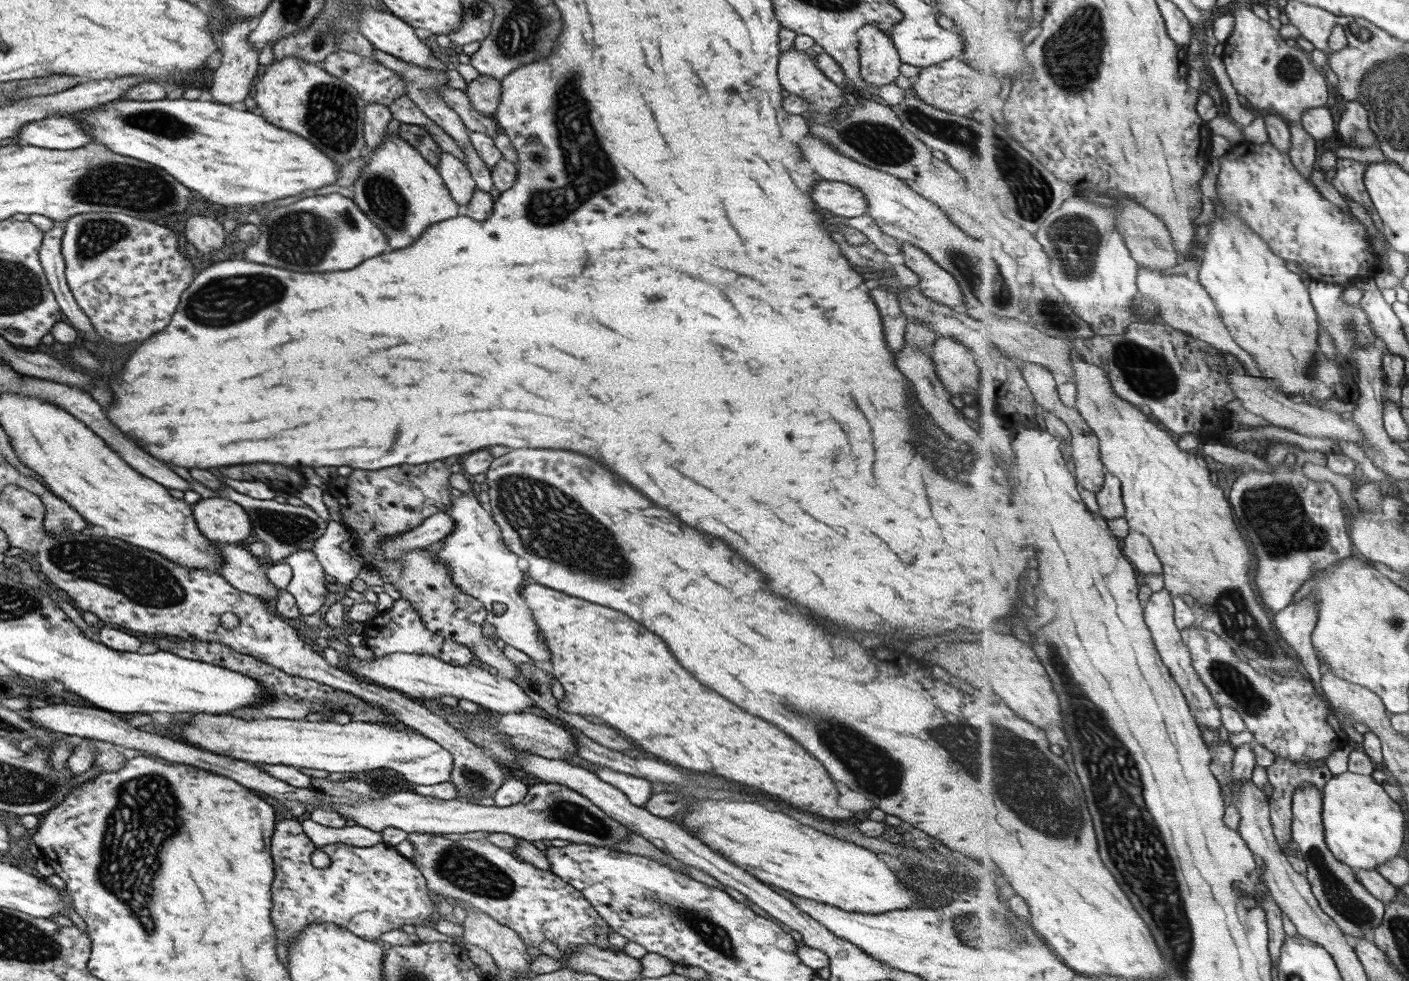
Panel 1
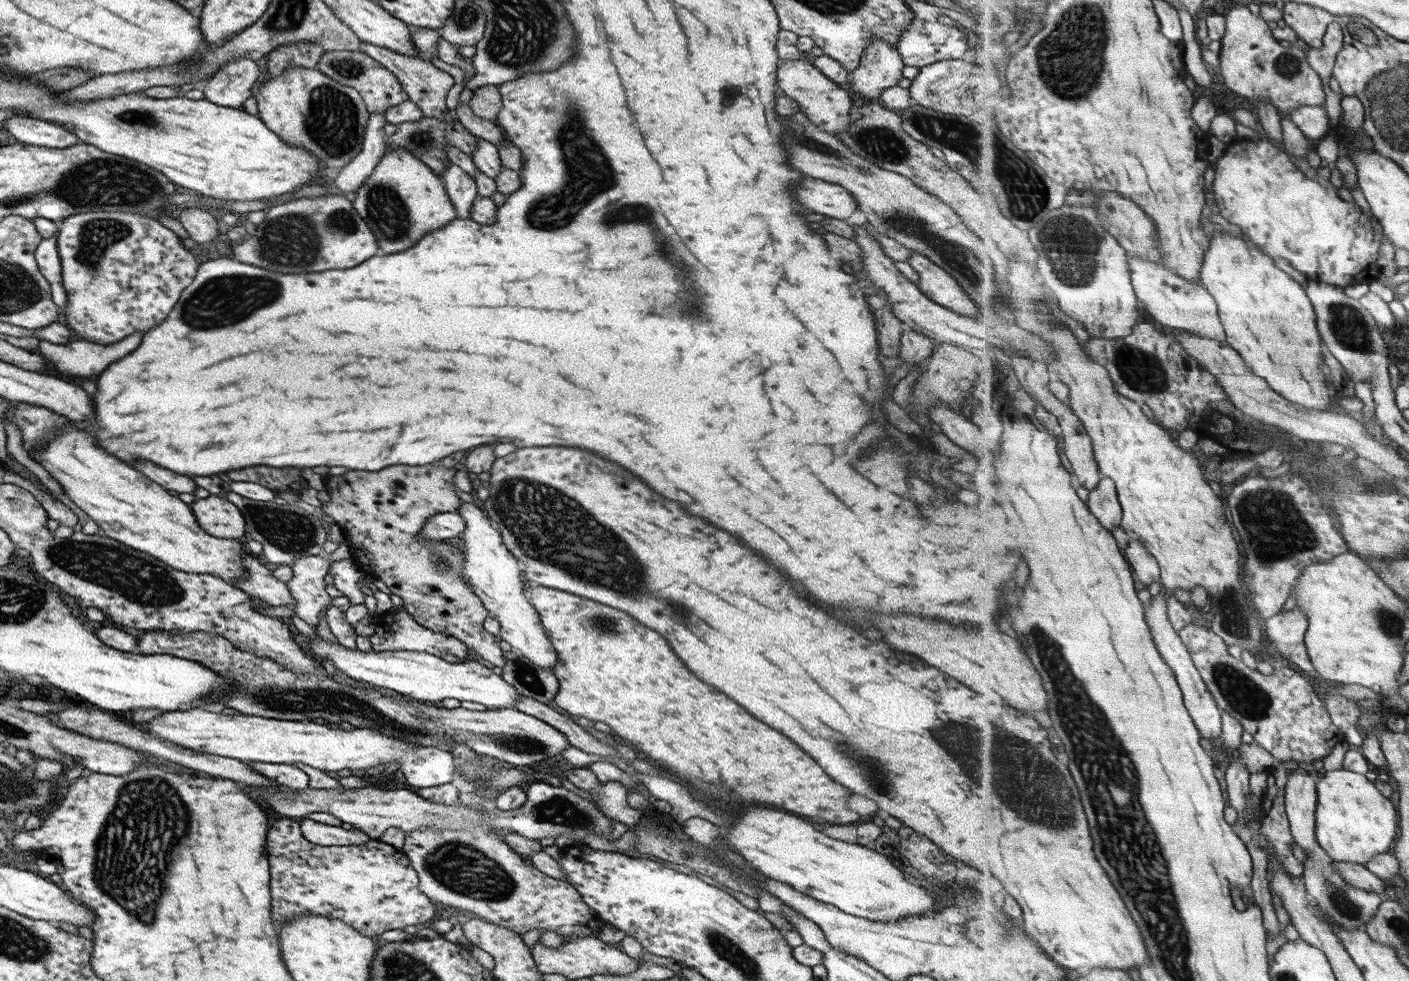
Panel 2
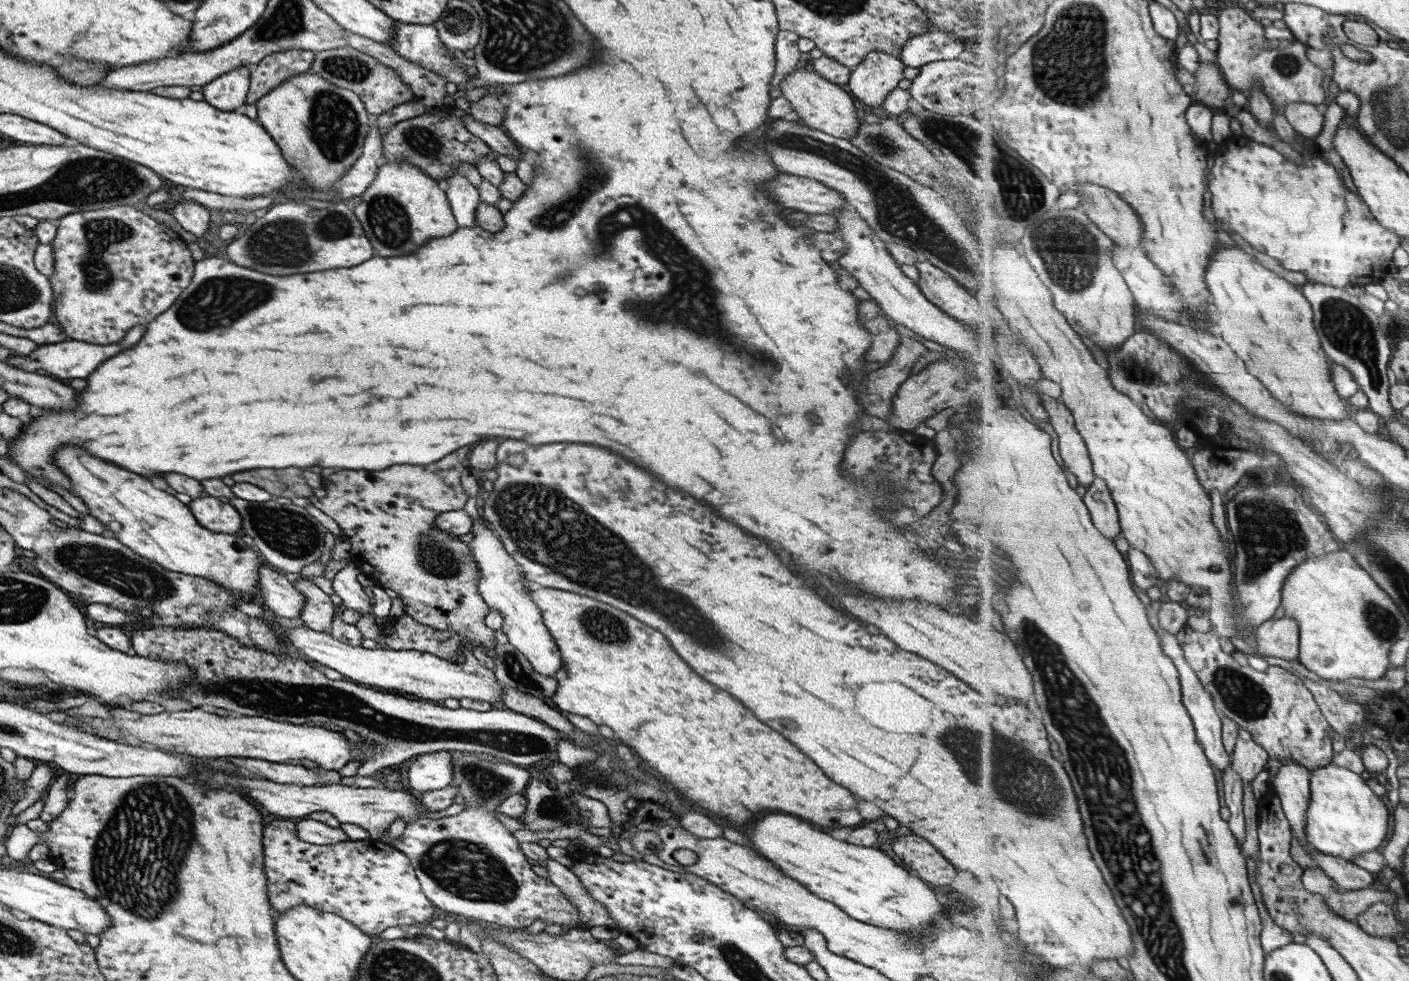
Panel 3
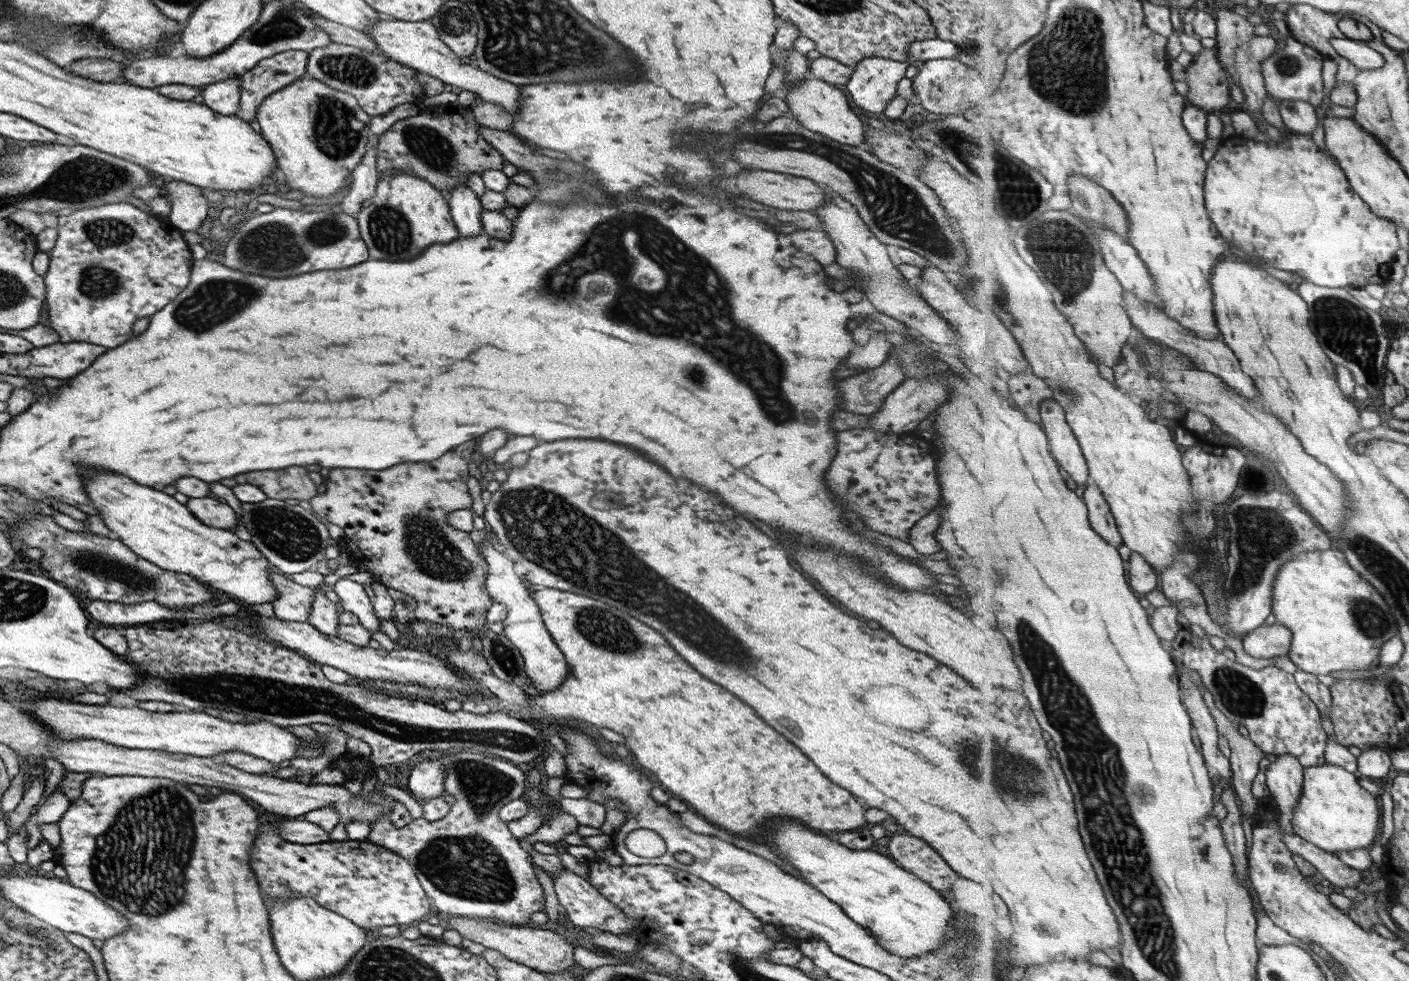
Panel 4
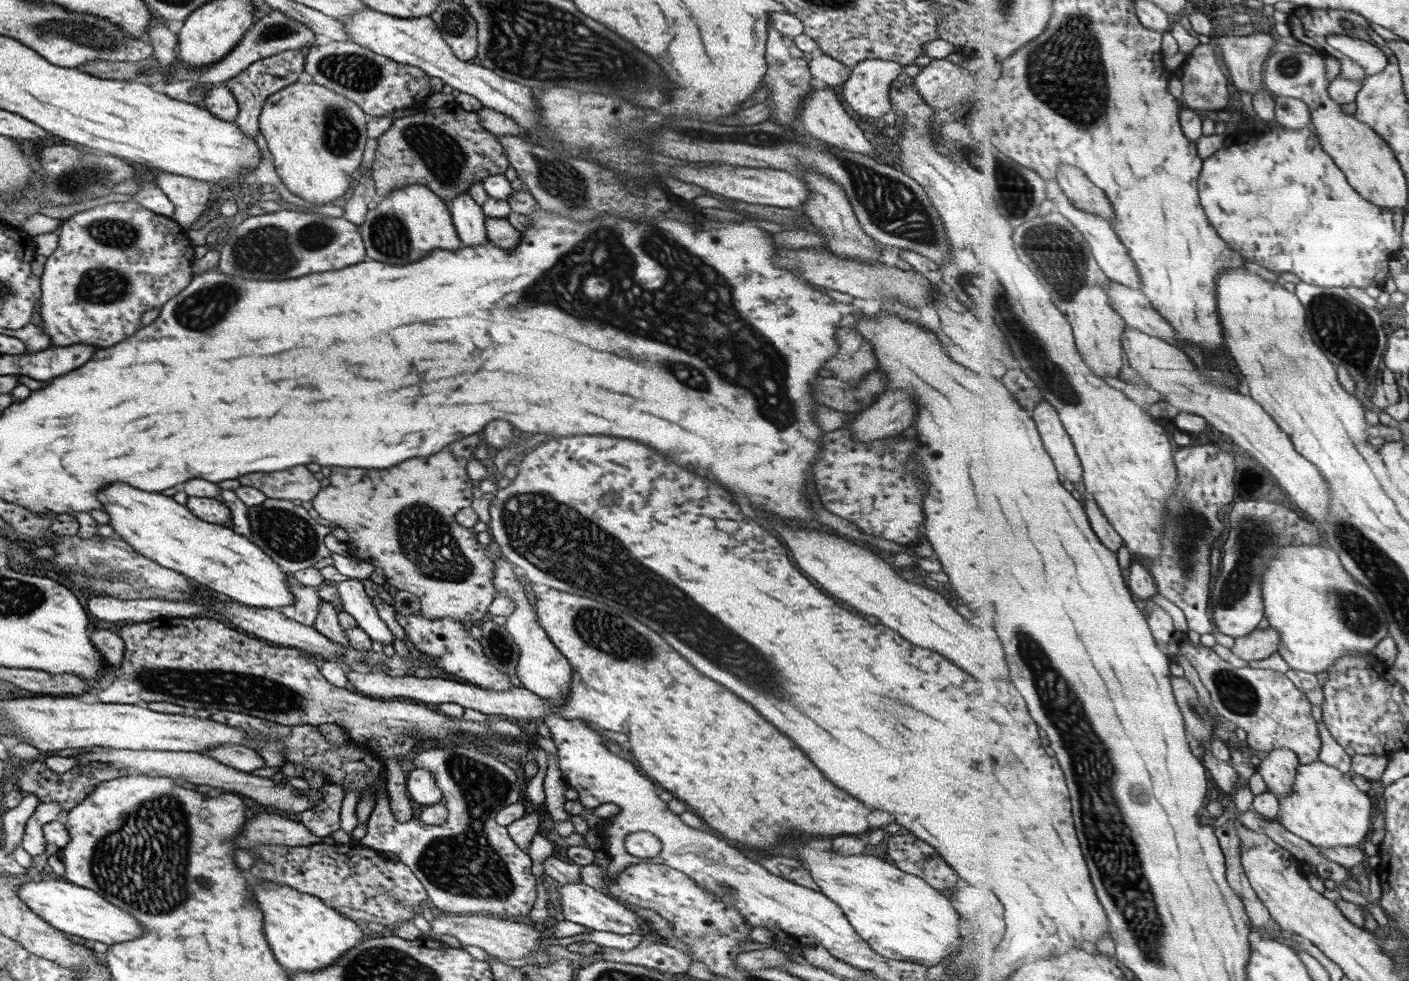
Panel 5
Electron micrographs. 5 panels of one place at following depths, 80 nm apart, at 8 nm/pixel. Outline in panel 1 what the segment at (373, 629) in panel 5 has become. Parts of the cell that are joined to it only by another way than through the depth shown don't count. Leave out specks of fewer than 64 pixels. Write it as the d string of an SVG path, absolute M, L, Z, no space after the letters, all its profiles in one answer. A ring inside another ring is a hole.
M329 521L321 538L317 538L310 549L323 568L323 573L343 585L353 582L363 567L354 560L351 553L339 549L339 545L349 538L349 531L341 522Z

